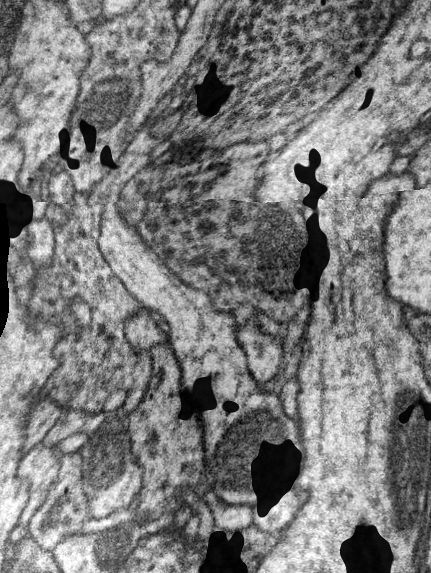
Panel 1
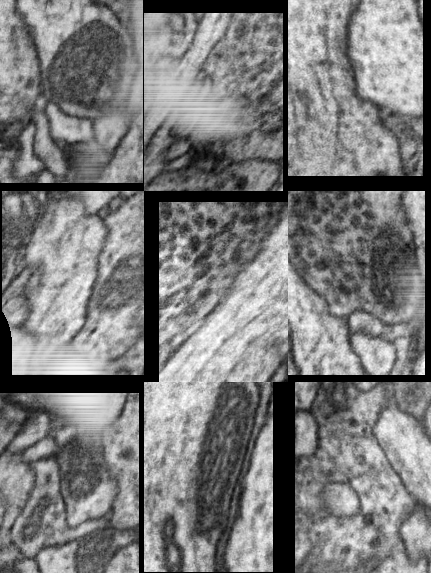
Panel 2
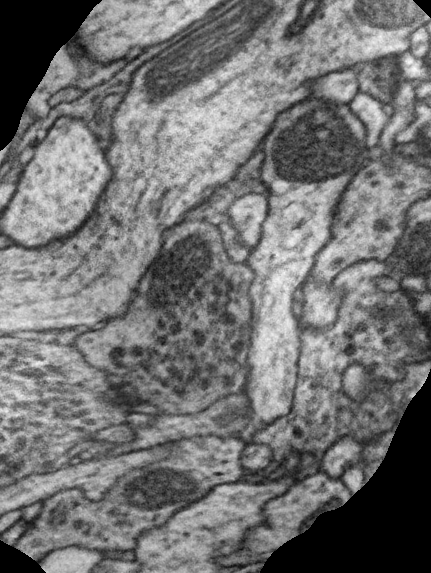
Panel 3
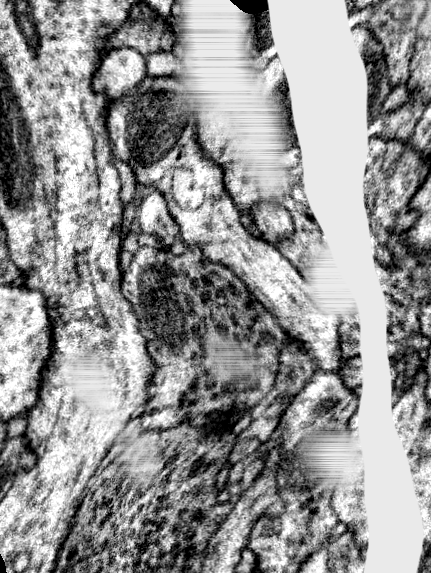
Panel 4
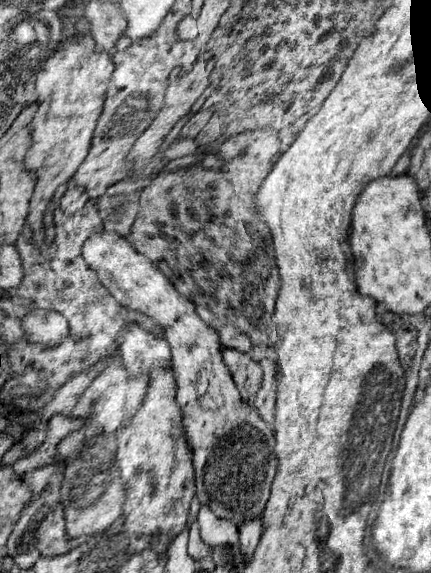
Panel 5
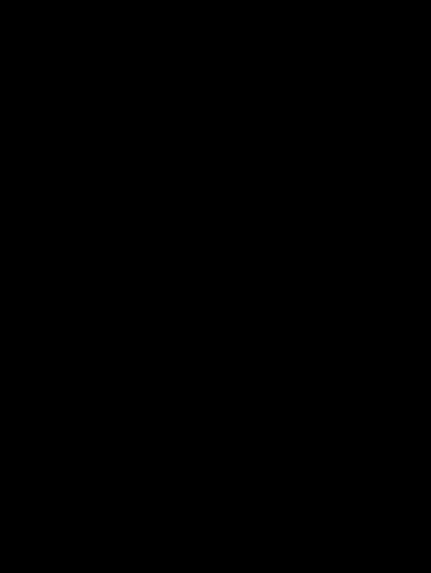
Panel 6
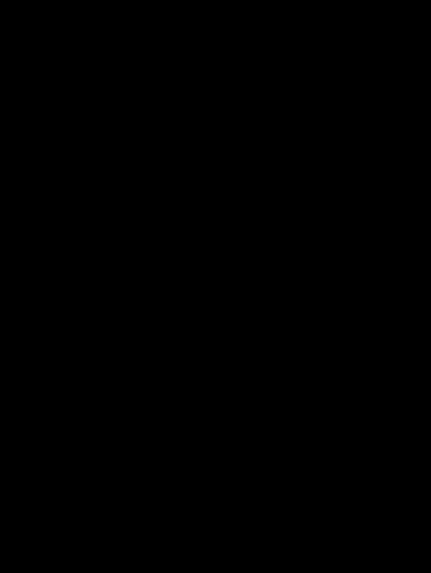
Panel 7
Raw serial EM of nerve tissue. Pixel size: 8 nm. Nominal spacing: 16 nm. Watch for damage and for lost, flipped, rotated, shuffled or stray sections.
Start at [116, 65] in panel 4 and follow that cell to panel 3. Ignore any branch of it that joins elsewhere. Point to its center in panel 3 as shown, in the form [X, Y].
[342, 86]

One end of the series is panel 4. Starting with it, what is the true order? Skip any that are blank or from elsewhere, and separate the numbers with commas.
4, 1, 3, 2, 5

